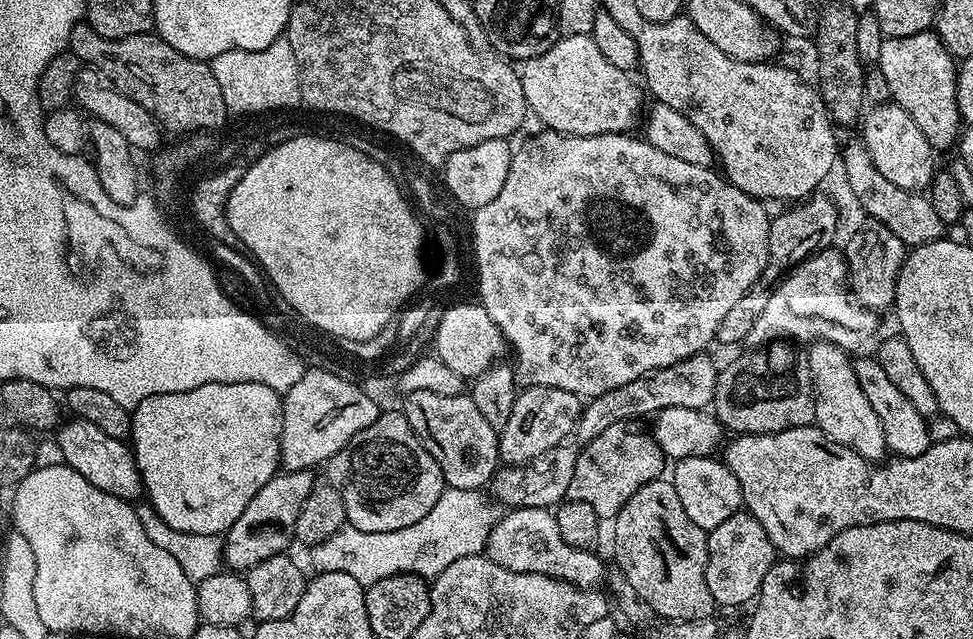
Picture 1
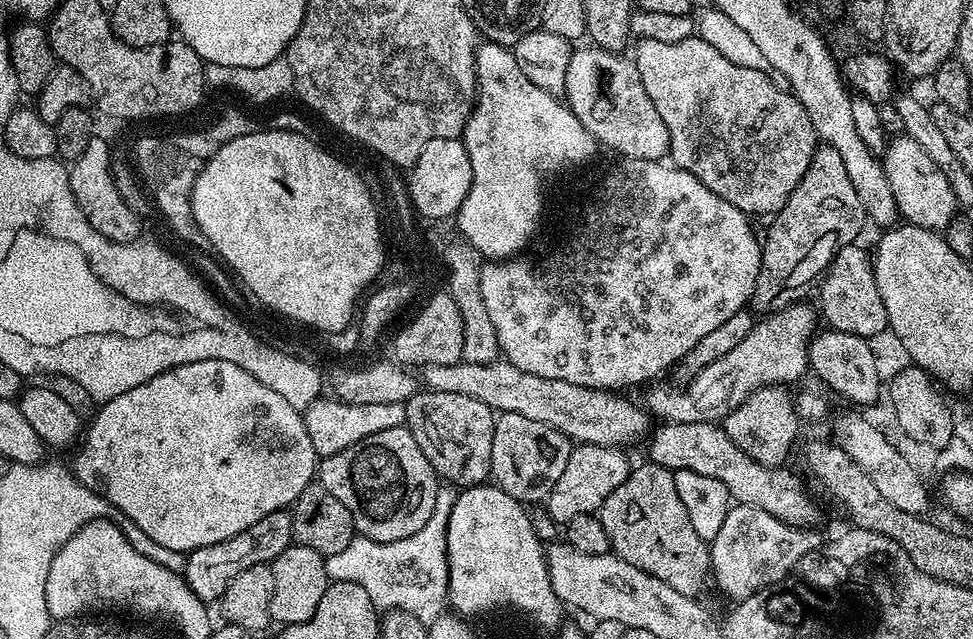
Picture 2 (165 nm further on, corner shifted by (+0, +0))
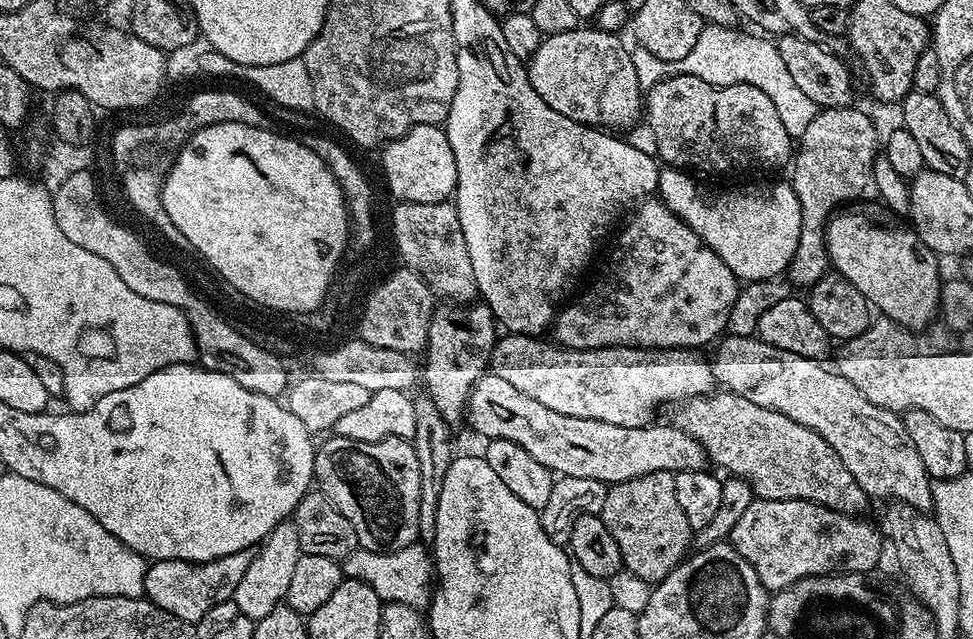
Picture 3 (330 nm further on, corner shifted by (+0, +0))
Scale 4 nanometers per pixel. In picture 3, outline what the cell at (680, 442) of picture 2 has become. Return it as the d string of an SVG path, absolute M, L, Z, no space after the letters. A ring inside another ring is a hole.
M491 374L480 376L478 382L473 385L470 390L470 394L468 395L468 407L466 409L466 424L469 424L478 435L484 436L483 439L485 441L509 440L518 446L522 446L522 450L526 450L526 454L530 454L530 458L542 462L542 466L549 468L557 477L594 478L598 482L602 482L609 486L621 484L630 478L638 478L642 474L654 474L655 472L671 472L675 474L678 472L685 472L686 470L705 470L710 464L706 450L702 450L702 446L698 442L694 442L694 438L690 438L690 434L686 434L673 423L668 422L668 424L659 424L659 422L653 422L645 426L645 428L631 428L630 426L610 426L610 422L594 422L590 418L570 418L570 414L557 414L554 410L542 406L542 402L537 402L534 398L529 398L526 394L522 394L522 390L517 390L514 386L510 386L510 382L506 382L502 378L498 378Z

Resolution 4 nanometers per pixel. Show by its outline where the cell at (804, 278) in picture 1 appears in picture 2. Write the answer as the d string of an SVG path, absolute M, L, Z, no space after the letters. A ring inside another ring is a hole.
M793 302L779 312L773 312L757 319L752 325L750 334L734 346L718 362L710 362L701 372L687 381L684 389L672 388L668 384L657 383L657 388L649 387L646 408L657 421L670 424L682 422L722 422L750 394L760 388L784 386L787 380L796 380L803 372L809 371L808 345L817 331L818 312L808 304Z

